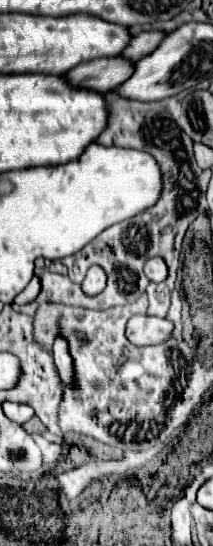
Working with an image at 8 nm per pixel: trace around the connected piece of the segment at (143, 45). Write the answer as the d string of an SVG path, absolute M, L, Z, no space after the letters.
M160 30L140 32L138 36L134 36L130 40L130 46L126 46L126 52L122 56L130 58L130 60L140 60L140 58L152 54L154 48L160 46L160 42L164 40L164 36L166 36L166 32L160 32Z

